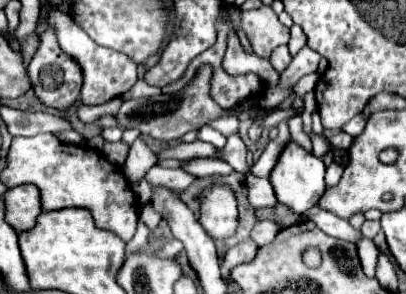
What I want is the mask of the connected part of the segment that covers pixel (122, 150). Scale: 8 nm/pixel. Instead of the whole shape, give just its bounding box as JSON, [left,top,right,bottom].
[102,140,130,165]

